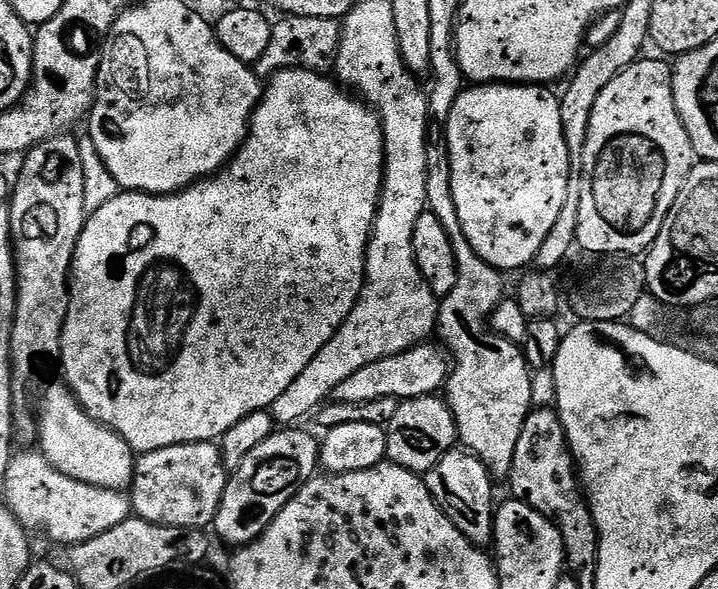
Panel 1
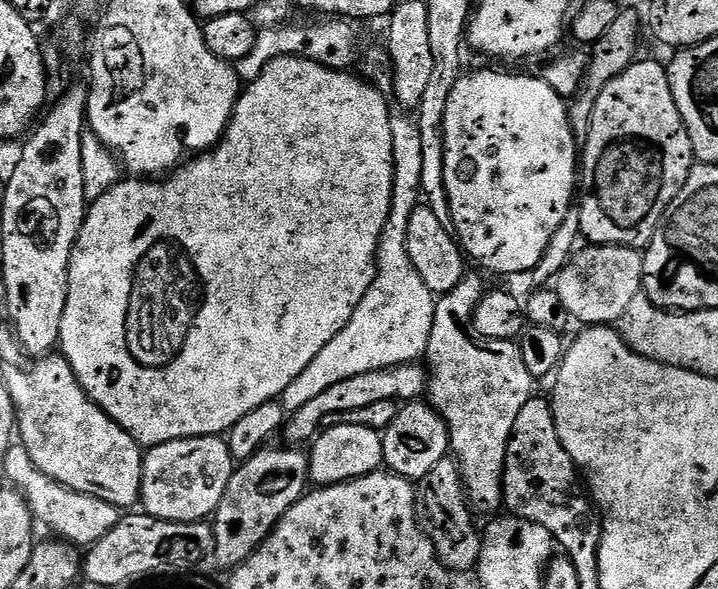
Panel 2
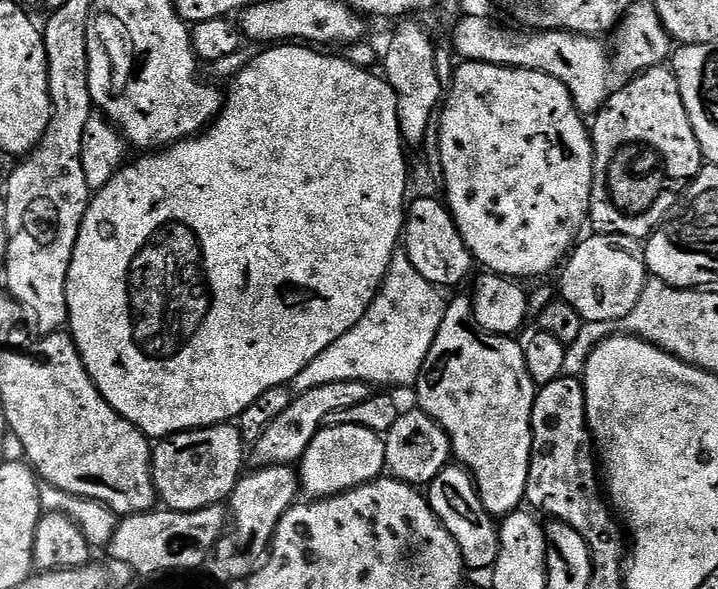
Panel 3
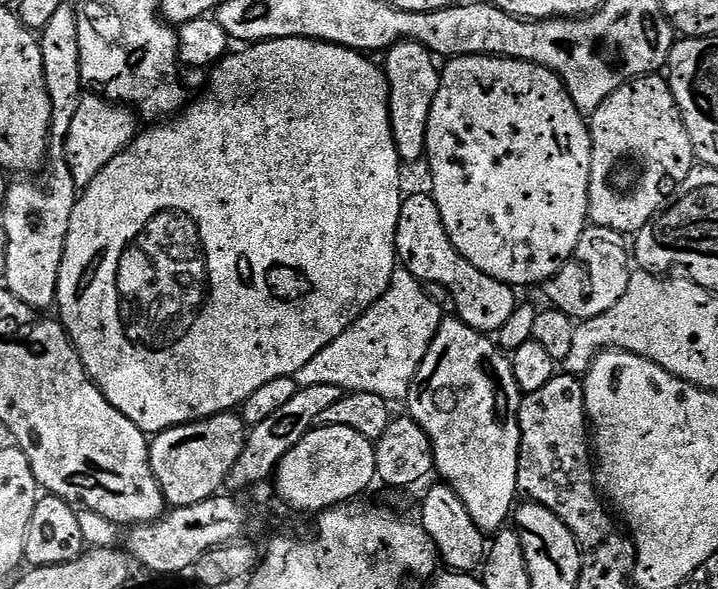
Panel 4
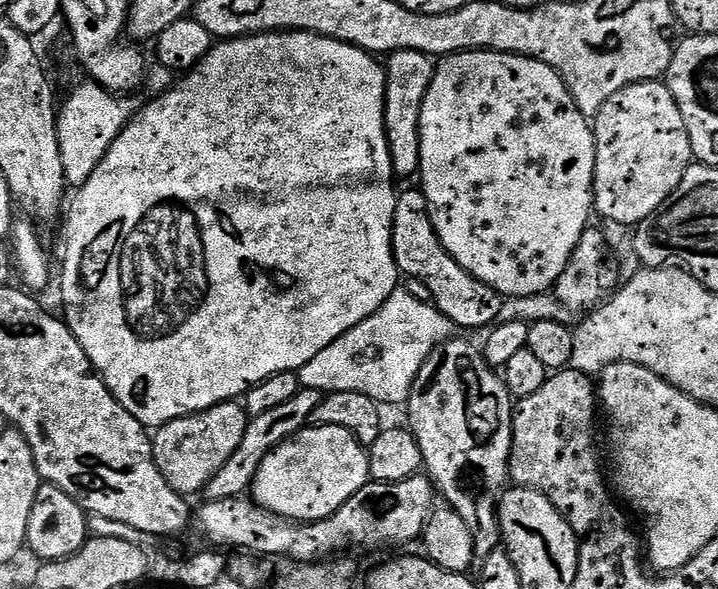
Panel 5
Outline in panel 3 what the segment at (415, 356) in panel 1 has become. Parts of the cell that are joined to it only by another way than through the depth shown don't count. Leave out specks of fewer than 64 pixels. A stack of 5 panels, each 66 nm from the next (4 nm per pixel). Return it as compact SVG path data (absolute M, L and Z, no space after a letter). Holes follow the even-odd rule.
M326 382L326 386L314 386L314 390L299 393L293 399L292 404L286 406L286 410L282 410L282 414L278 414L278 418L274 418L274 422L270 422L270 426L266 426L262 438L256 440L250 452L251 463L253 460L252 464L256 466L295 465L306 450L306 446L310 446L312 439L320 431L326 414L338 414L342 410L348 410L350 406L358 406L359 403L370 399L373 394L373 389L366 382Z

